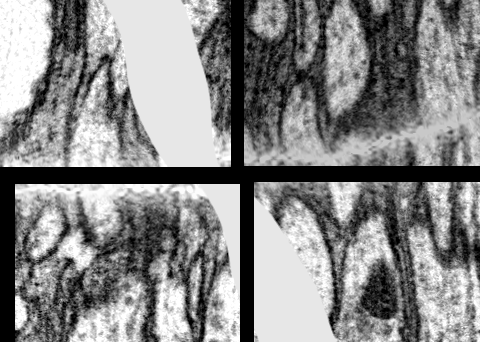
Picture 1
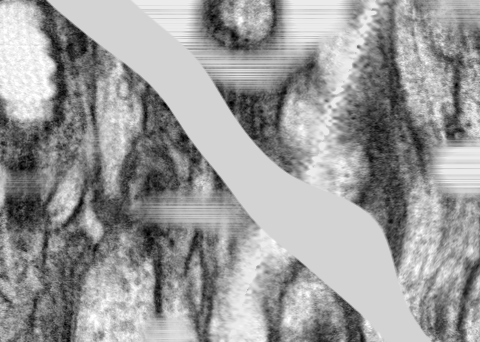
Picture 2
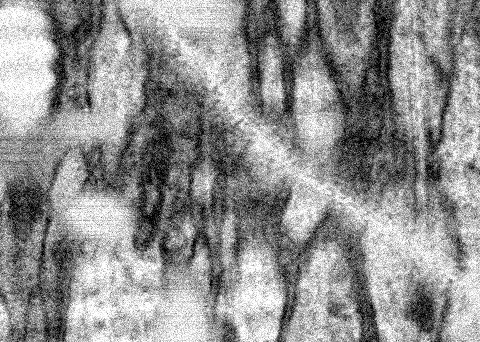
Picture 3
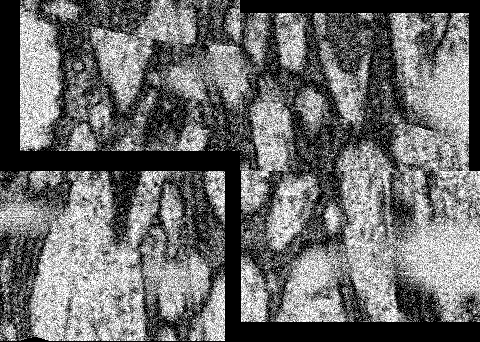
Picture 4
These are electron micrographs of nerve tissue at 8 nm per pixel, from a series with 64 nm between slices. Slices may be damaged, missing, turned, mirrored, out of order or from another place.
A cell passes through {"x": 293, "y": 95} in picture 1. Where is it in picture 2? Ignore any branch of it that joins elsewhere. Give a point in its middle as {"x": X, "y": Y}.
{"x": 300, "y": 130}

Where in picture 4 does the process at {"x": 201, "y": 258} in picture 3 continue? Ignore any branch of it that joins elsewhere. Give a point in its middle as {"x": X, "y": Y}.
{"x": 171, "y": 304}

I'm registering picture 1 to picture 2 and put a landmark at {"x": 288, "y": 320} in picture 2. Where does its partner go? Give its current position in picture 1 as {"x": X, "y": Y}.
{"x": 349, "y": 285}

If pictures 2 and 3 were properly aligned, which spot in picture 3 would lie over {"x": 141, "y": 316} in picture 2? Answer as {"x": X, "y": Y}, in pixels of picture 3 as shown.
{"x": 146, "y": 300}

